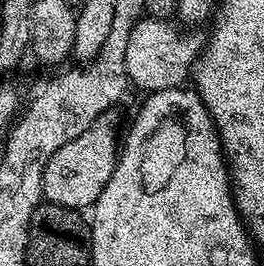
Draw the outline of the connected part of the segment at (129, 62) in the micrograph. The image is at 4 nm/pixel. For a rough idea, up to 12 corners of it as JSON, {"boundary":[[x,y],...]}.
{"boundary":[[165,17],[129,31],[125,71],[141,93],[182,86],[206,36]]}

